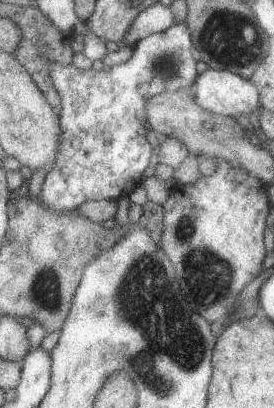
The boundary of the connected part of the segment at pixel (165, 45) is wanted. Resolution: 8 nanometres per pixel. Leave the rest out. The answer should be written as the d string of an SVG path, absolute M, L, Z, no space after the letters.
M185 23L174 24L139 40L132 50L132 56L126 62L100 71L92 67L81 69L73 63L63 65L56 61L49 66L50 78L53 78L53 85L61 95L61 107L57 112L61 121L61 138L56 160L47 172L39 196L45 205L55 211L74 211L86 201L116 201L136 190L142 184L142 174L150 164L153 152L152 145L146 139L150 129L147 122L150 97L190 89L198 78L198 58Z

